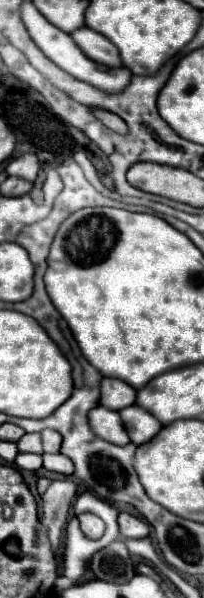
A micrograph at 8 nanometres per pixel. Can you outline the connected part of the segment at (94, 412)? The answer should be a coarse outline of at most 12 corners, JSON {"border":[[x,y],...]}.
{"border":[[98,405],[88,423],[98,437],[126,445],[122,419],[116,411]]}

